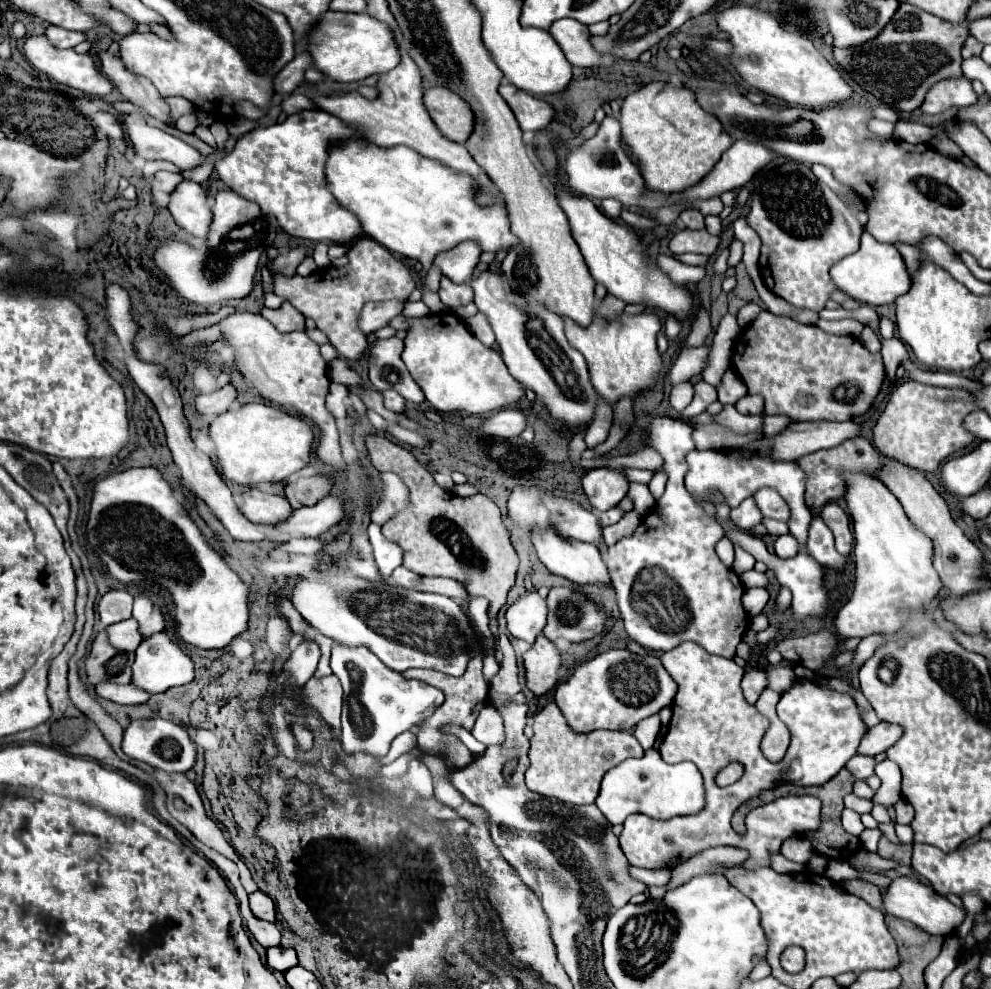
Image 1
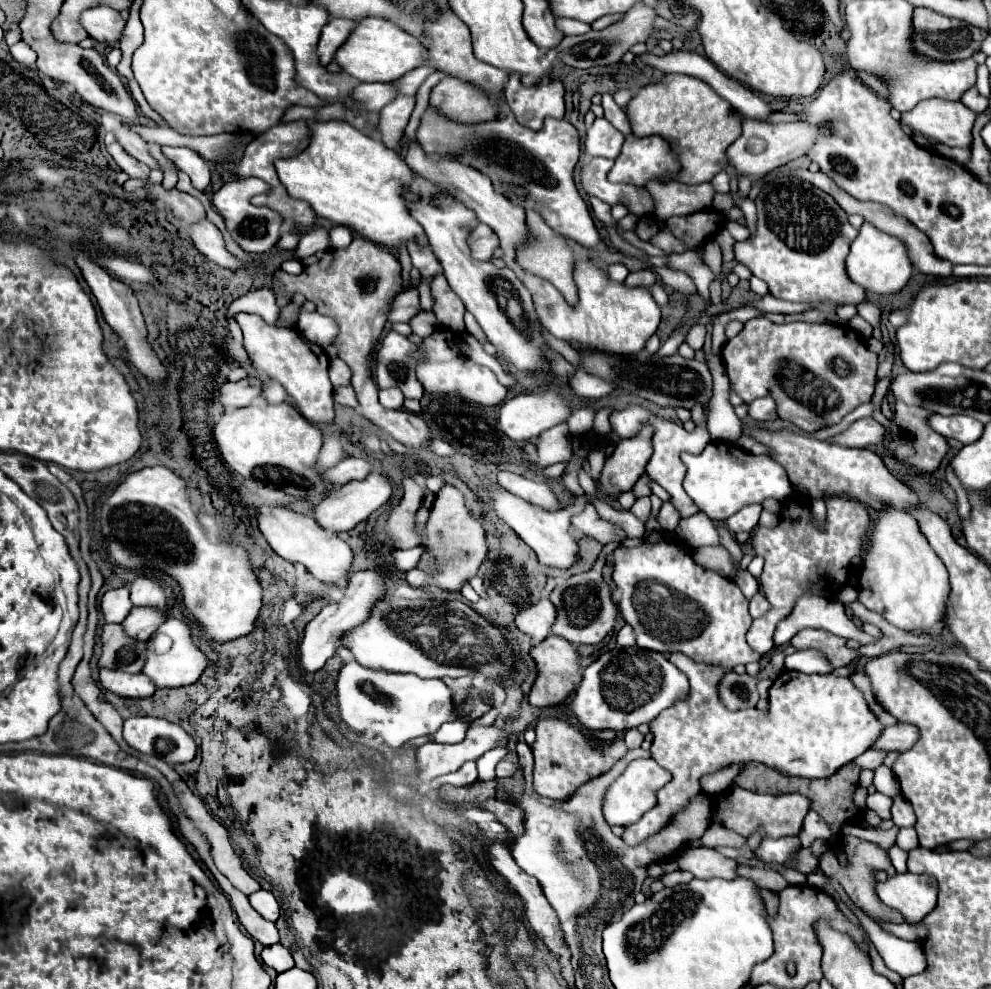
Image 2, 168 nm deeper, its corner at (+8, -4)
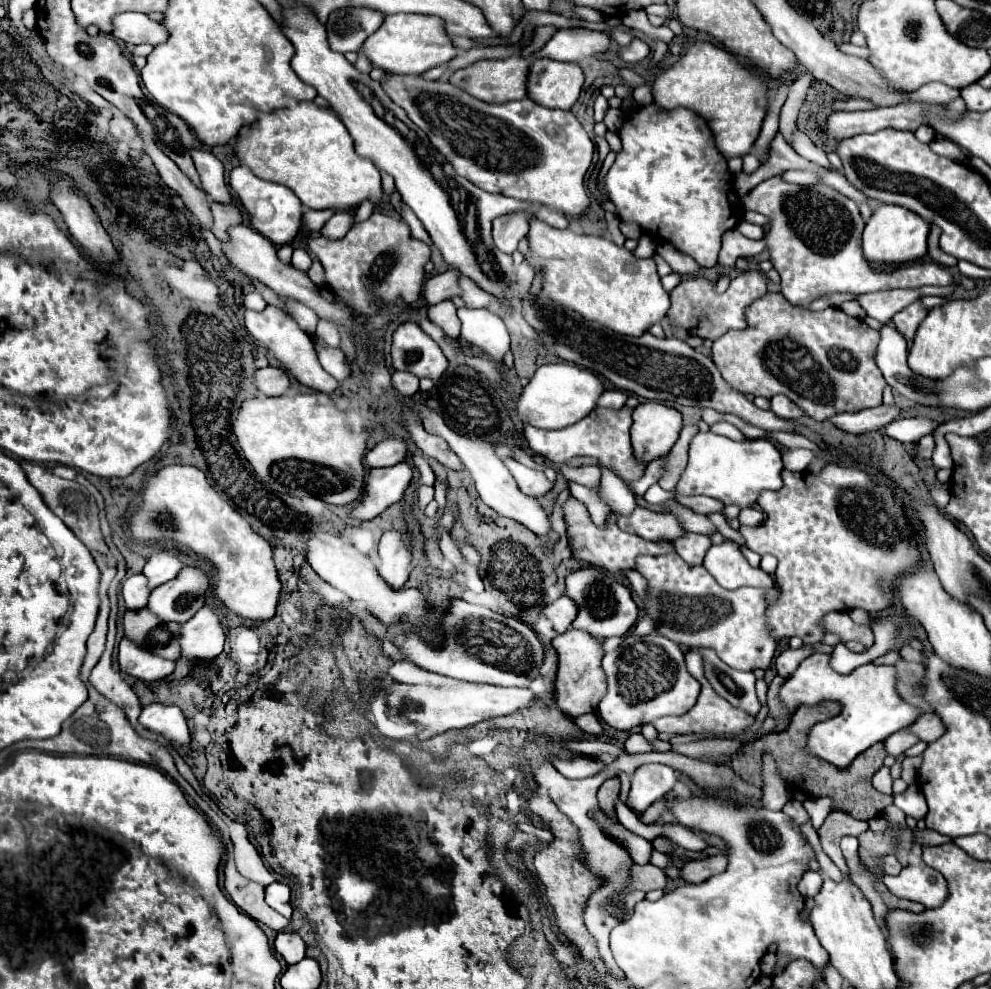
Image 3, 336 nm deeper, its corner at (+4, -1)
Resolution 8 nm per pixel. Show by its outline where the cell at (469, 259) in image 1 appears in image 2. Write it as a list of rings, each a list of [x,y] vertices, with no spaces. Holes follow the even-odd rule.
[[[478,224],[468,238],[468,246],[470,246],[472,258],[484,262],[484,260],[490,260],[492,252],[498,248],[498,236],[486,224]]]

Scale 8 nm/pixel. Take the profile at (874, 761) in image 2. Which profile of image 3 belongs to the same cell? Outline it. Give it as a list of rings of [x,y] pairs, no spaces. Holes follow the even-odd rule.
[[[902,729],[902,731],[896,731],[894,735],[890,735],[890,737],[886,739],[886,751],[888,751],[888,755],[898,757],[898,755],[902,755],[906,749],[910,749],[912,745],[916,745],[918,741],[920,741],[920,739],[918,739],[914,733]]]

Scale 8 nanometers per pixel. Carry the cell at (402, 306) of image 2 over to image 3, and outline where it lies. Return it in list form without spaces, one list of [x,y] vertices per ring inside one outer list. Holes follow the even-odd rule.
[[[448,269],[446,273],[440,273],[440,275],[434,275],[432,279],[428,279],[424,283],[424,293],[422,293],[424,299],[428,301],[428,305],[436,305],[444,299],[460,295],[462,289],[458,285],[458,279],[460,279],[458,269]]]

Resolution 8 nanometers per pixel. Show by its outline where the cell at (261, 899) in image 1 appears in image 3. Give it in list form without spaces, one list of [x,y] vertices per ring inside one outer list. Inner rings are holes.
[[[284,883],[268,885],[266,887],[266,903],[290,919],[292,905],[290,905],[290,887],[288,885],[284,885]]]

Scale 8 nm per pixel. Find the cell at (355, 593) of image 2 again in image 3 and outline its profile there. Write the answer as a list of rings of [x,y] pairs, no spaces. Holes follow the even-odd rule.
[[[386,531],[380,539],[380,575],[394,583],[394,587],[402,587],[410,575],[412,553],[404,543],[404,535],[400,531]]]

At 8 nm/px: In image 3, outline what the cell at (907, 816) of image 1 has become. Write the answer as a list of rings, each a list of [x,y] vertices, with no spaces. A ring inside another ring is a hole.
[[[910,785],[904,793],[894,795],[894,805],[906,815],[912,815],[914,819],[922,819],[928,813],[926,797],[918,785]]]

